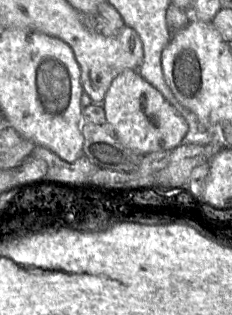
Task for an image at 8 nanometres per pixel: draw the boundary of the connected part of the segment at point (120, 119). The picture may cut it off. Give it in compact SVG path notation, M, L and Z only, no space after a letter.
M124 70L113 79L102 107L120 143L139 155L173 150L184 142L188 131L186 120L138 70Z

